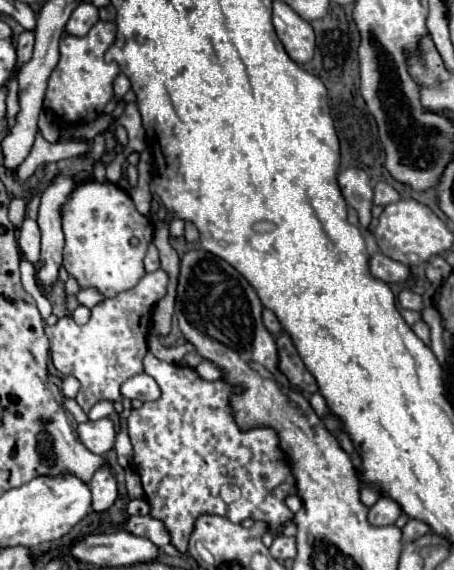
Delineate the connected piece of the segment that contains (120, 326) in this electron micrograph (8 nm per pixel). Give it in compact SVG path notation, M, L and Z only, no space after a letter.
M157 269L153 273L147 273L133 289L119 293L117 297L105 299L97 303L91 309L91 319L87 325L75 325L71 317L61 317L53 327L45 327L45 335L49 337L51 343L51 361L55 369L61 375L71 375L81 383L77 403L83 407L85 413L97 403L97 401L121 401L121 385L133 377L143 373L143 357L147 353L147 335L149 335L149 325L151 325L151 313L153 307L159 303L159 299L165 295L167 287L167 273L163 269Z

